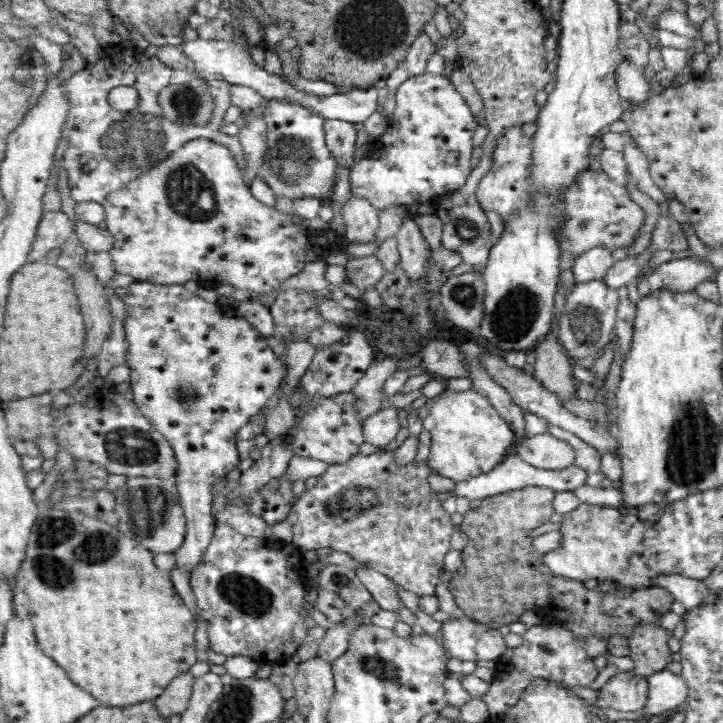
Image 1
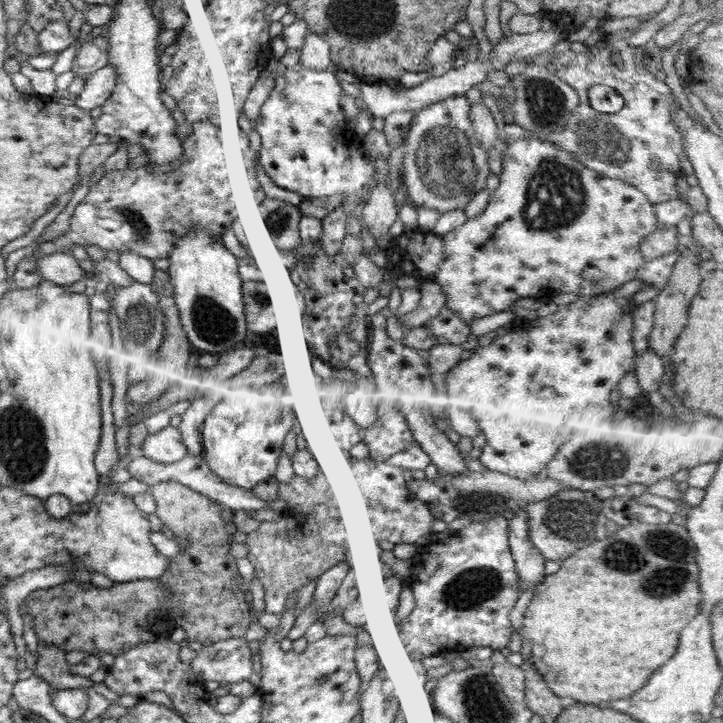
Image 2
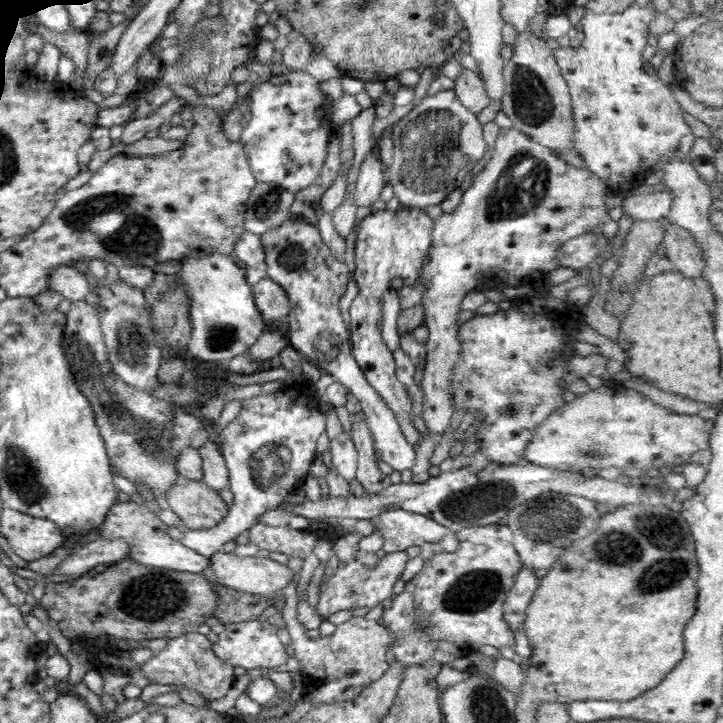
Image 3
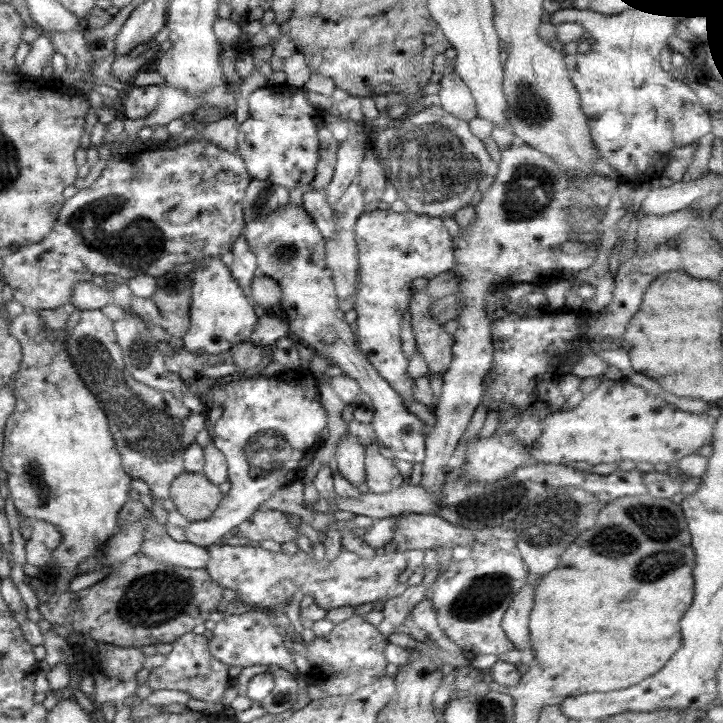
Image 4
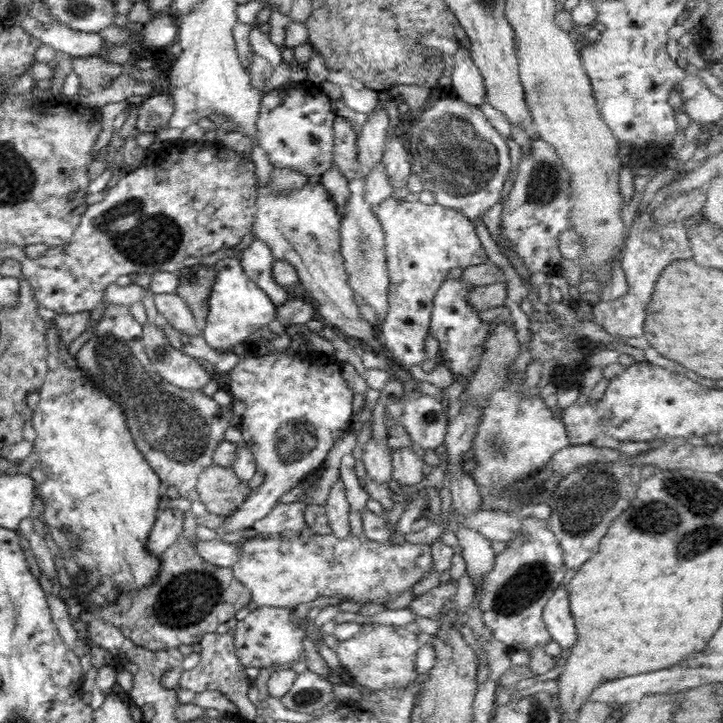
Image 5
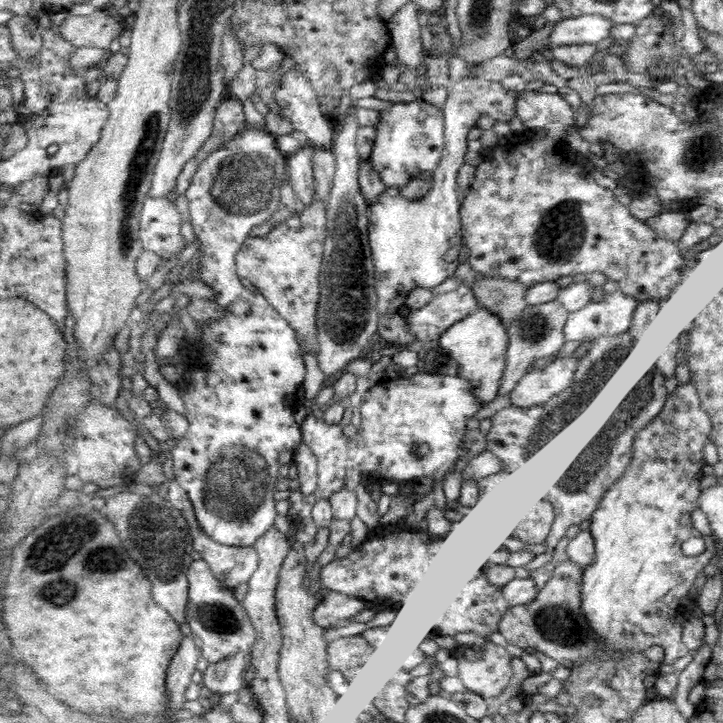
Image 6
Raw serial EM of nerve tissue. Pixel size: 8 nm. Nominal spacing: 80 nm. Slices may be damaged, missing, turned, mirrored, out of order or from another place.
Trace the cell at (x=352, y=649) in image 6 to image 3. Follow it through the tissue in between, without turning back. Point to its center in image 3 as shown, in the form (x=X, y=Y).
(x=334, y=668)

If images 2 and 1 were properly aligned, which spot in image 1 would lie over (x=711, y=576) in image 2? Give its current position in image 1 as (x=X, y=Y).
(x=10, y=564)

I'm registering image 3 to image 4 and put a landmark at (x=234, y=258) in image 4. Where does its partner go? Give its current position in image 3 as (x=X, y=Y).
(x=241, y=261)

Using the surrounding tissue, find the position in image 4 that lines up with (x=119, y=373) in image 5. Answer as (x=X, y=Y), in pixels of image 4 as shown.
(x=97, y=374)

